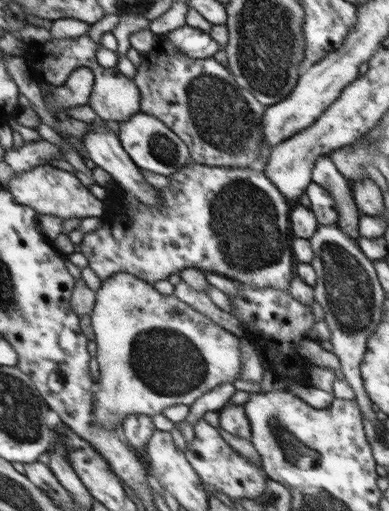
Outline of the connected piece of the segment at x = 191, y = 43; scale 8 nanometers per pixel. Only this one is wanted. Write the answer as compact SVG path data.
M185 25L175 31L164 32L173 41L173 46L179 53L193 59L213 58L221 51L217 41L214 41L209 33Z

